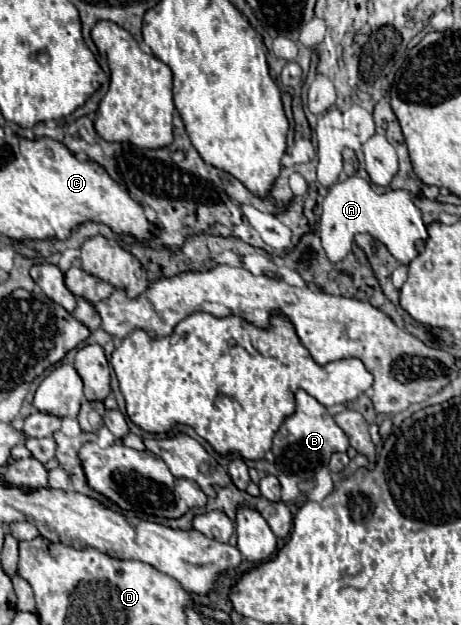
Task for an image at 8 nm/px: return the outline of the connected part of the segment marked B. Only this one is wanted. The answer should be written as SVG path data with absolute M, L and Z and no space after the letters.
M299 389L295 401L297 401L297 411L285 419L285 423L273 437L273 455L275 455L275 465L281 473L295 475L301 481L311 481L315 477L315 471L329 463L333 453L337 451L345 453L349 449L349 439L315 397Z

